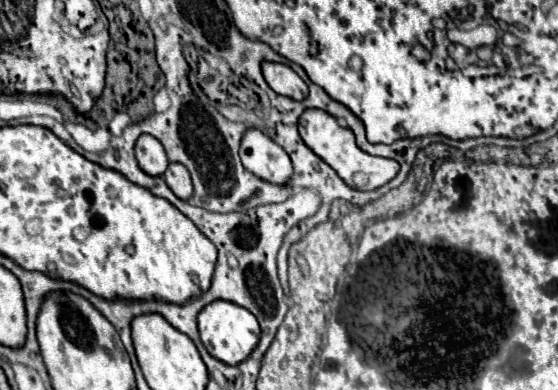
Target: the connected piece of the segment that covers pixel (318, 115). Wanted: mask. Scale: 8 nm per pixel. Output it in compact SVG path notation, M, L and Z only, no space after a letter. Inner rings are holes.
M306 108L298 120L298 130L300 130L300 136L302 140L326 162L330 164L338 176L352 188L360 188L360 190L374 190L374 188L380 188L384 186L386 182L390 182L398 170L400 170L400 164L392 158L380 158L380 156L372 156L364 150L358 148L356 144L356 138L354 138L354 132L346 126L342 126L338 122L336 116L328 114L326 110L320 110L320 108Z

